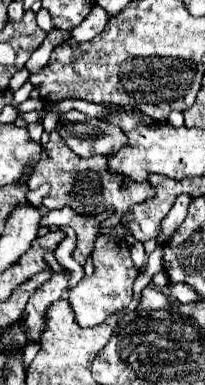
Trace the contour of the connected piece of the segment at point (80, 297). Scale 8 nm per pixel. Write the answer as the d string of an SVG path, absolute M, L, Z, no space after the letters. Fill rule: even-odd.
M98 235L92 251L92 263L94 273L92 277L82 279L76 287L68 291L68 301L72 305L76 323L80 327L96 327L104 323L104 319L120 309L126 309L132 301L132 283L138 277L138 269L134 267L134 261L130 257L128 245L124 239L112 237L112 235Z

